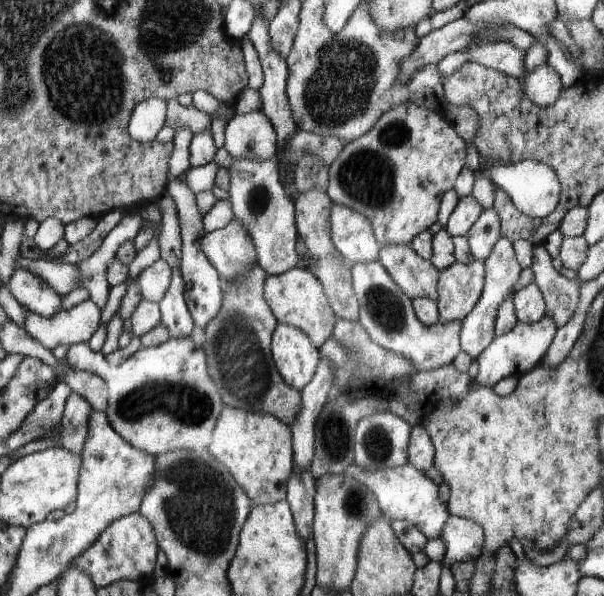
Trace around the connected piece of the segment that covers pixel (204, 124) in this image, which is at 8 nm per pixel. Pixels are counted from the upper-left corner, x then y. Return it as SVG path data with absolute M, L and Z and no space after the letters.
M176 99L166 102L166 119L167 126L177 131L179 127L187 127L192 135L199 135L209 131L211 134L211 116L203 111L198 111L192 107L181 107Z

